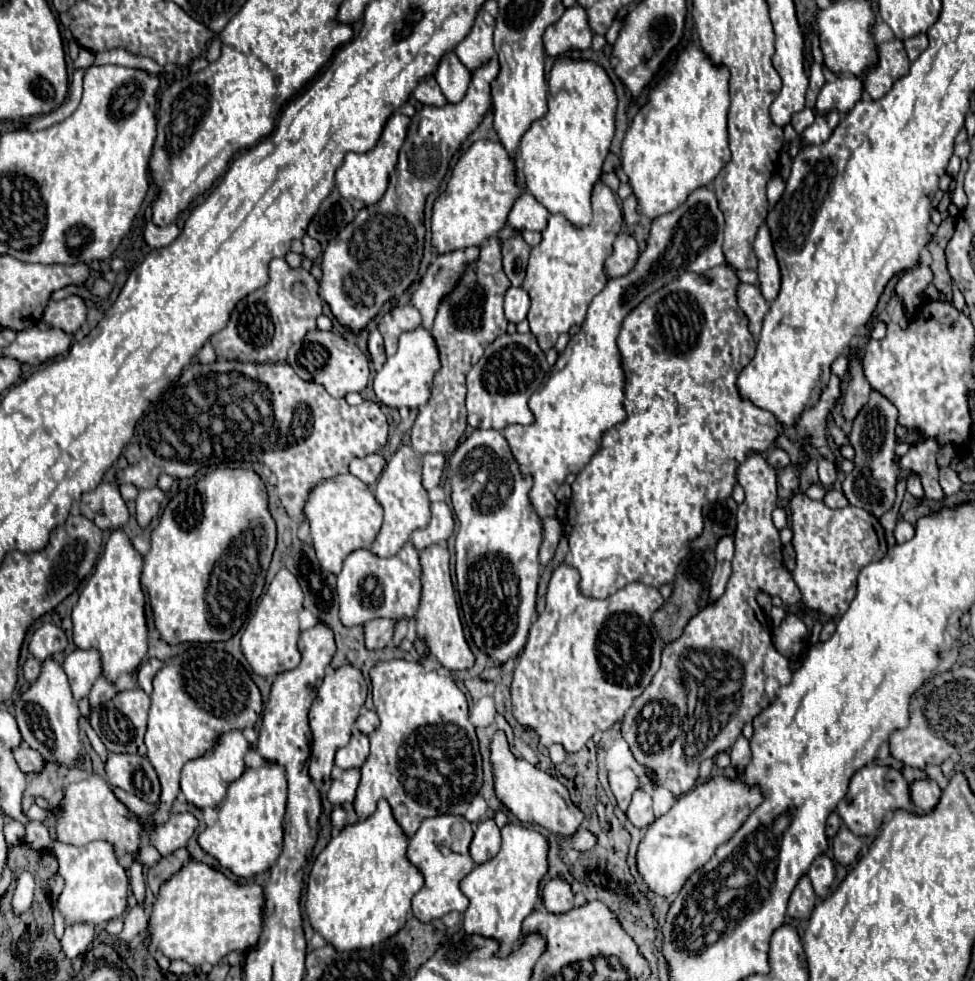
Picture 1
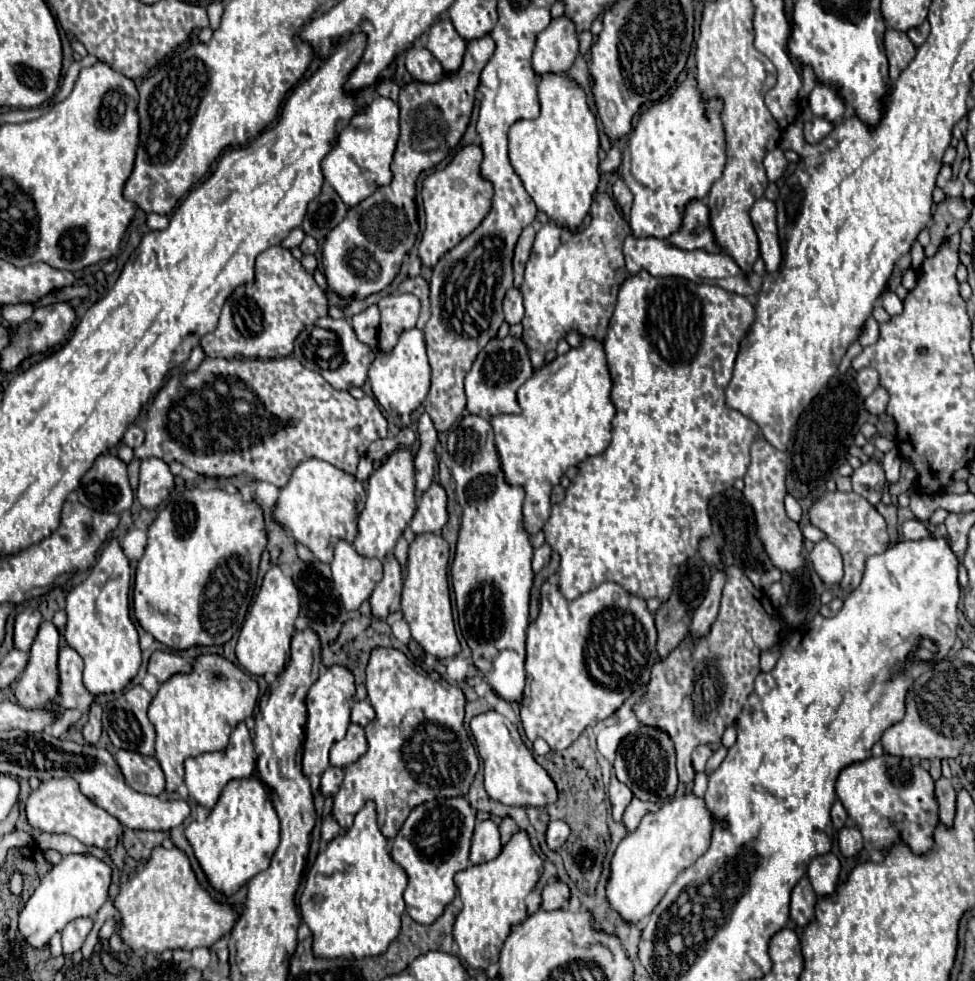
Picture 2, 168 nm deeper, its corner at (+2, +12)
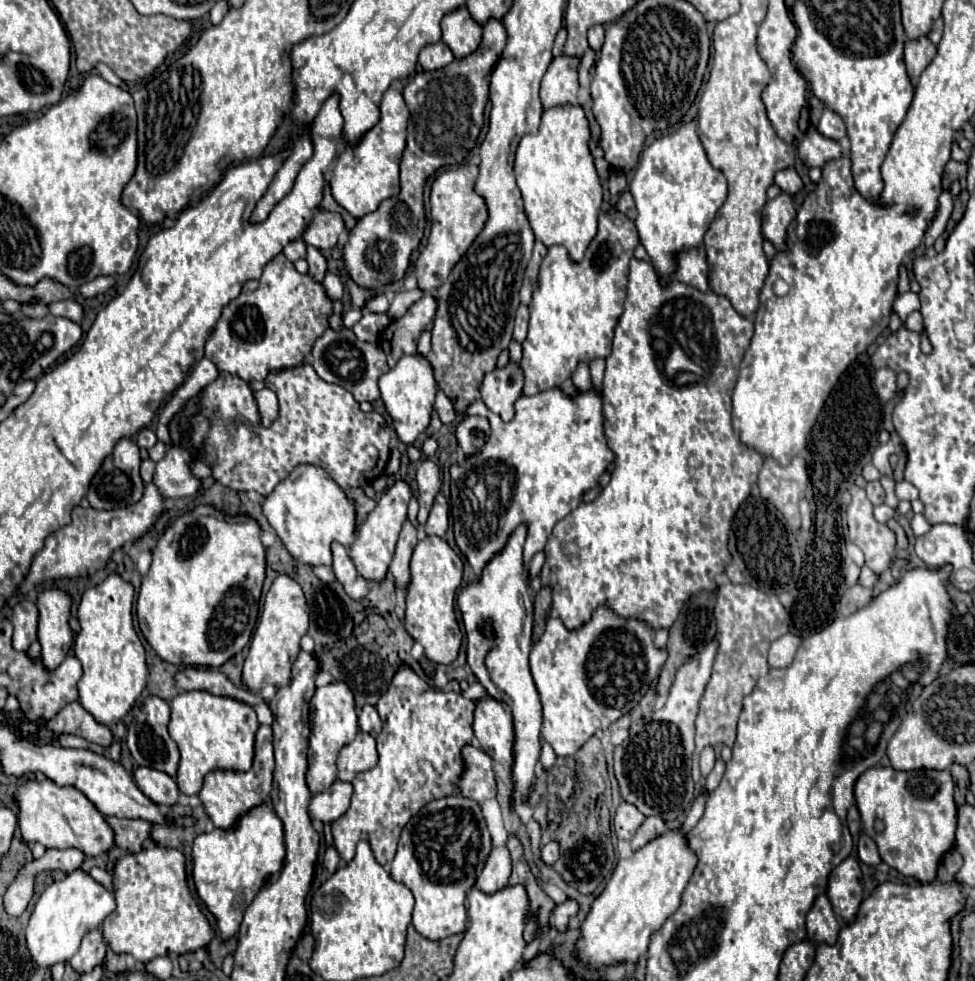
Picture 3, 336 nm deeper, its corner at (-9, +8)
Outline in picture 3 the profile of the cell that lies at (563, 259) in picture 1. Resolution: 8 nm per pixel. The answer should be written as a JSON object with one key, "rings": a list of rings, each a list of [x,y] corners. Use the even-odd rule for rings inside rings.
{"rings":[[[610,208],[608,212],[600,214],[598,220],[598,234],[592,240],[592,244],[586,250],[586,256],[582,262],[574,262],[564,246],[550,246],[548,254],[542,260],[540,274],[538,274],[537,287],[532,294],[530,302],[530,328],[528,336],[522,344],[524,356],[520,360],[520,366],[524,370],[524,394],[532,396],[542,390],[560,386],[564,380],[572,376],[578,362],[590,362],[592,358],[606,358],[612,350],[612,338],[614,328],[618,324],[618,318],[624,310],[624,298],[626,298],[626,282],[628,282],[628,264],[634,256],[634,248],[640,244],[636,224],[624,216],[620,210]]]}

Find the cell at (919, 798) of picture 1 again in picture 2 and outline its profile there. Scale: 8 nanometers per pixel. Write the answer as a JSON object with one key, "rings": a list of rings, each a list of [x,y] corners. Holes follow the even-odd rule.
{"rings":[[[947,778],[937,780],[935,782],[935,796],[939,800],[939,818],[941,818],[943,826],[947,826],[947,830],[951,830],[951,822],[955,818],[955,798],[957,798],[953,784]]]}

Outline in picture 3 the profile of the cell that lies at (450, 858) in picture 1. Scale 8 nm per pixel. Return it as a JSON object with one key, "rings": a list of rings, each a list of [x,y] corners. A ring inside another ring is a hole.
{"rings":[[[446,796],[434,800],[406,824],[390,874],[396,882],[402,882],[412,890],[416,898],[412,924],[422,936],[440,940],[464,932],[466,892],[476,884],[490,848],[490,832],[480,806],[464,796]]]}

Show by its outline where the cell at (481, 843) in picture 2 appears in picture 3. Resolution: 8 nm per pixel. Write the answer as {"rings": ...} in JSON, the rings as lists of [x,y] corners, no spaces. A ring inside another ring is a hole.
{"rings":[[[492,848],[486,860],[486,866],[476,880],[476,886],[492,894],[494,890],[500,890],[502,886],[506,886],[510,878],[510,870],[512,870],[512,860],[510,860],[508,848]]]}

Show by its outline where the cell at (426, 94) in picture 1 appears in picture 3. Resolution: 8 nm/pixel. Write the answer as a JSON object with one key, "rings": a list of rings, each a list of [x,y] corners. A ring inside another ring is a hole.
{"rings":[[[430,44],[426,46],[422,52],[420,52],[420,66],[426,70],[426,72],[434,72],[434,70],[440,70],[444,66],[448,66],[450,62],[454,60],[452,52],[442,44]]]}

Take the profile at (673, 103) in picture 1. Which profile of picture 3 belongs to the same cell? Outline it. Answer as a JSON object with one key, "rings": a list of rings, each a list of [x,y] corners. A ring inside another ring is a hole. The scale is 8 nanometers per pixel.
{"rings":[[[684,122],[674,132],[652,140],[640,156],[630,192],[636,200],[636,228],[640,242],[652,258],[662,282],[674,274],[674,254],[684,248],[702,246],[704,232],[708,230],[714,214],[726,200],[726,176],[716,170],[698,138],[698,122]]]}

